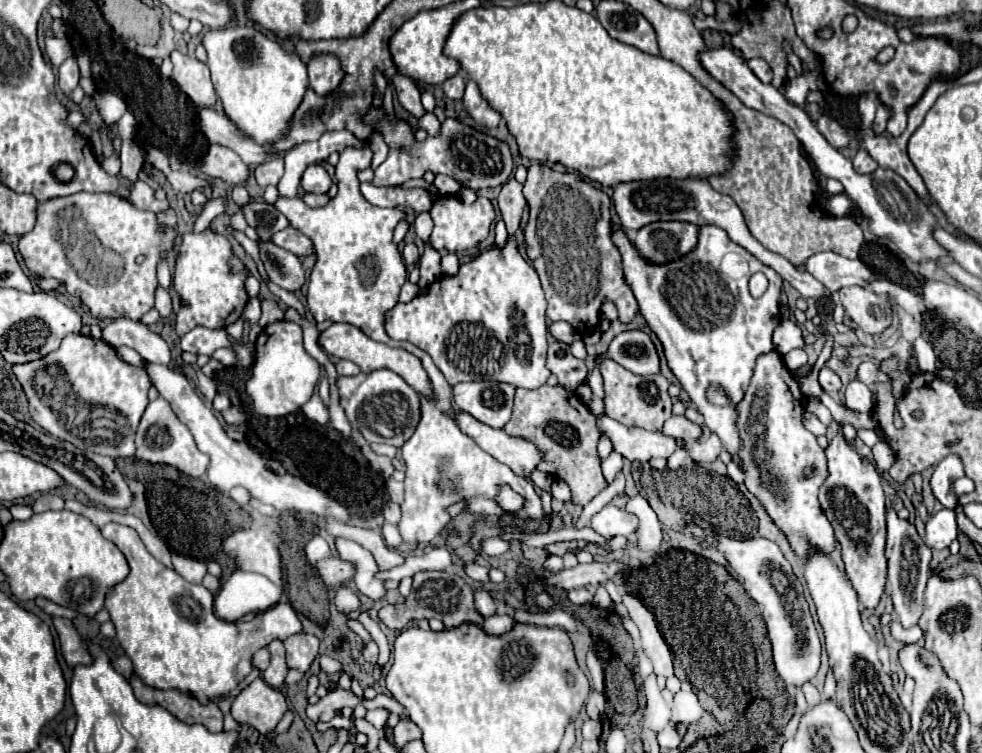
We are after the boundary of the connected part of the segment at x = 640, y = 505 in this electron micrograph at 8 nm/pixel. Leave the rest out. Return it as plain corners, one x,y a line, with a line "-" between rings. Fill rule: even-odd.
636,496
636,504
628,504
626,510
634,512
640,520
640,528
632,536
632,542
638,544
642,550
656,550
662,542
662,524
656,512
650,508
648,500
642,496

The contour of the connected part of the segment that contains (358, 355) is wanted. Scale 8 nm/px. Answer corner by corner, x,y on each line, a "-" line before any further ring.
332,324
328,330
324,330
320,334
320,340
318,344
334,358
340,358
340,360
350,360
354,362
360,370
364,372
370,372
370,370
378,370
378,368
388,368
392,372
396,372
398,376
402,376
422,398
426,400
432,400
434,398
434,392
432,392
432,384
430,384
430,378
426,374
426,370
422,368
422,362
406,352
404,348
390,348
388,344
382,344
382,342
376,342
372,338
368,338
362,330
358,330
356,326
350,326
350,324

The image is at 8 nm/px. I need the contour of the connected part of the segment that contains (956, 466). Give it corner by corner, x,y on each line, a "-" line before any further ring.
948,454
944,460
940,460
936,464
936,470
932,474
932,492
934,496
946,506
946,508
954,508
958,504
958,496
954,494
954,480
964,476
964,468
962,468
962,460
958,454

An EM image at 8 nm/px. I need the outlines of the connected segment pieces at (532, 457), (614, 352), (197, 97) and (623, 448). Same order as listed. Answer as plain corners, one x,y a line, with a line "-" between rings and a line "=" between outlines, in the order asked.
454,412
454,422
458,428
470,436
484,452
488,452
498,462
510,466
518,476
530,476
530,472
540,462
540,452
534,444
524,438
508,436
504,430
496,430
480,420
472,418
468,412
=
644,330
620,332
608,346
606,358
612,358
638,376
660,374
660,358
652,338
=
172,52
172,80
178,84
182,92
186,92
192,102
200,108
212,108
216,104
216,92
210,82
208,66
194,56
186,56
182,52
=
608,416
598,418
598,426
610,436
614,450
630,462
646,462
650,458
668,458
678,450
678,442
662,432
650,432
642,428
628,428

